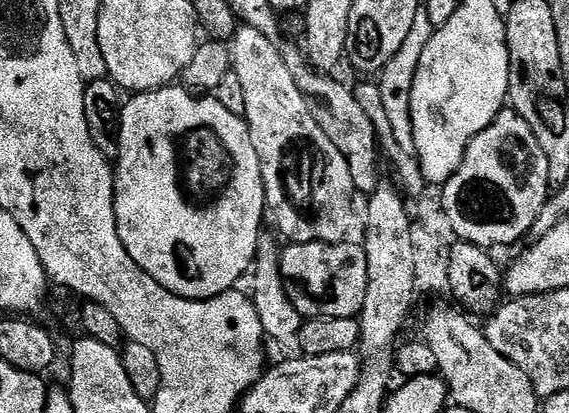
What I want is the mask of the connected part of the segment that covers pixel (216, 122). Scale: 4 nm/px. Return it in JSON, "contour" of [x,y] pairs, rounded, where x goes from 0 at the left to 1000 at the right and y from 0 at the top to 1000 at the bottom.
{"contour":[[[327,211],[265,215],[258,225],[236,228],[228,242],[225,254],[221,247],[214,257],[209,278],[206,315],[209,400],[206,390],[200,402],[202,528],[206,530],[206,559],[213,569],[213,588],[220,588],[220,608],[227,608],[234,637],[241,637],[241,646],[253,651],[269,676],[276,676],[276,685],[283,685],[283,695],[334,729],[366,729],[371,719],[415,697],[422,688],[420,678],[427,668],[432,673],[438,654],[448,639],[448,610],[455,596],[457,571],[464,562],[462,525],[466,535],[466,508],[469,506],[469,475],[459,433],[459,385],[452,385],[452,356],[445,356],[445,337],[438,327],[432,291],[409,278],[376,232],[344,230]]]}

